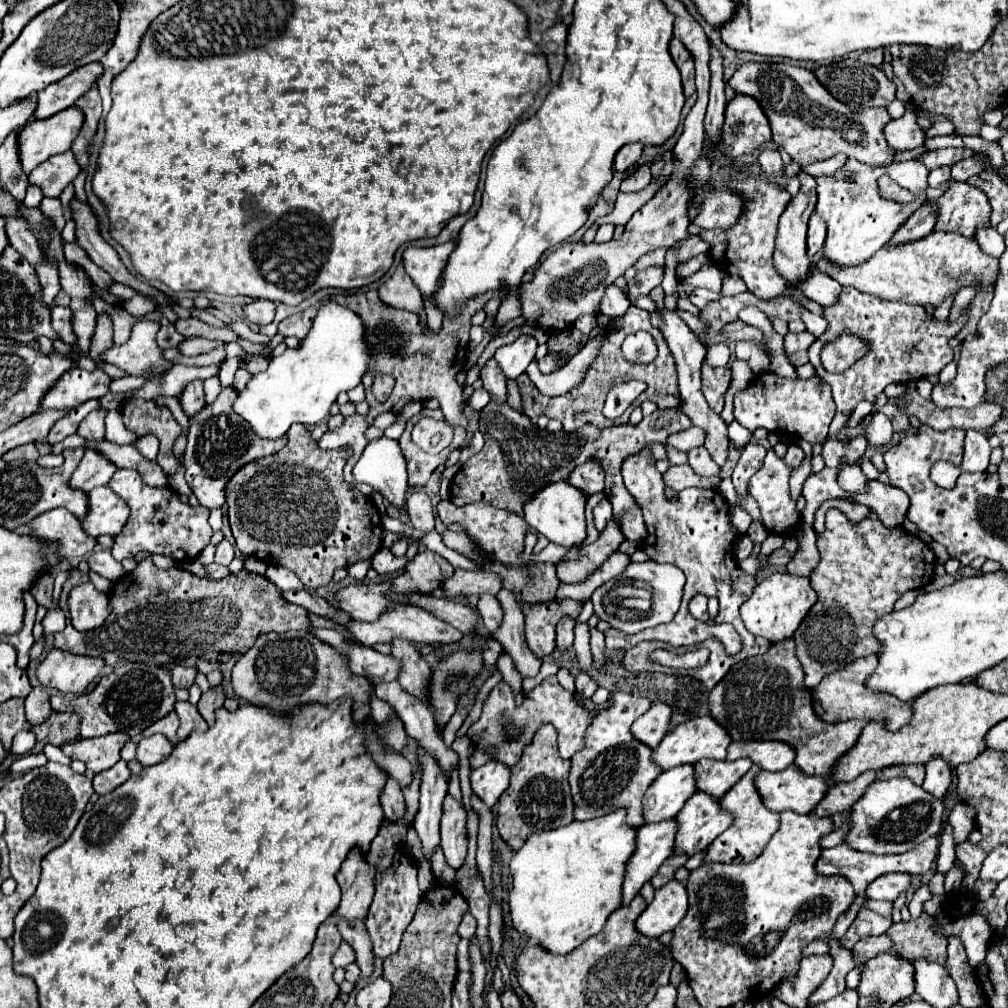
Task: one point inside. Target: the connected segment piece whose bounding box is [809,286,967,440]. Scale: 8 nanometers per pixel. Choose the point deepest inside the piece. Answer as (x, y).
(904, 342)

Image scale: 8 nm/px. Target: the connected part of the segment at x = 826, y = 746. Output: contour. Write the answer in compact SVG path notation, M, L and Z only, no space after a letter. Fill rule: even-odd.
M787 638L785 642L773 644L765 654L747 658L743 662L737 662L733 666L733 674L727 674L709 694L709 706L711 706L711 716L727 728L729 736L733 740L781 740L787 742L795 748L795 764L809 776L819 776L827 778L831 782L831 772L837 760L847 754L857 738L861 736L861 730L869 724L865 720L847 720L847 722L835 722L827 724L821 718L817 718L817 712L813 710L811 704L811 692L803 684L803 670L801 664L795 656L795 642L793 638Z

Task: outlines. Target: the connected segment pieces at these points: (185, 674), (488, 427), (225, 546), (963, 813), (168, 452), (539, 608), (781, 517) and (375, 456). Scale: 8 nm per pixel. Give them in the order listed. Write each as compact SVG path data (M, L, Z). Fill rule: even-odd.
M173 666L171 668L171 676L173 676L173 684L175 688L191 688L195 684L195 676L197 676L197 668L195 666Z
M489 402L481 410L479 432L485 438L485 446L475 454L467 464L459 468L455 480L451 480L451 500L455 506L465 506L469 502L491 504L501 510L511 510L521 516L521 502L535 494L549 482L565 480L575 466L583 464L589 458L597 458L607 476L605 476L605 496L613 506L613 516L621 522L621 532L631 542L641 542L645 538L643 512L637 500L625 490L619 472L621 462L629 454L639 454L647 444L661 444L669 434L679 432L692 426L689 417L680 407L669 410L657 410L651 416L645 416L639 424L619 424L605 430L585 424L583 428L567 434L557 432L549 434L547 430L537 428L527 416L515 412L509 404ZM677 424L677 428L675 428Z
M221 540L216 547L215 562L223 566L229 566L229 562L233 560L233 554L235 554L233 544L229 540Z
M957 804L949 816L949 822L955 832L955 842L965 842L971 828L975 828L975 810L967 804Z
M135 400L129 402L127 408L121 412L123 416L123 424L129 430L139 432L141 434L155 434L160 446L157 455L157 463L163 466L163 470L173 476L179 470L179 460L173 454L173 444L175 440L181 436L183 428L177 424L177 420L173 418L171 410L167 406L157 408L151 400Z
M563 598L563 600L549 600L549 602L521 602L521 610L525 614L525 636L529 650L543 658L555 650L555 626L563 616L577 618L583 610L579 600Z
M771 450L769 456L765 458L761 470L757 470L749 482L749 494L757 500L759 508L761 508L761 516L763 516L763 526L773 532L773 534L795 534L797 532L797 524L799 524L799 516L795 510L795 502L789 496L789 474L791 470L785 466L785 462Z
M387 436L371 440L355 464L355 482L365 482L389 498L391 504L403 506L407 492L407 470L399 442Z

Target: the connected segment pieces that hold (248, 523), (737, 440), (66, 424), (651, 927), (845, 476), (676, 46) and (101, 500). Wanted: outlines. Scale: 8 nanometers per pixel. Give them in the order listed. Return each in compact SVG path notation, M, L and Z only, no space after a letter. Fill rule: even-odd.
M293 424L289 428L289 442L281 452L243 466L225 488L229 524L241 554L263 560L265 564L289 568L311 590L327 586L333 572L339 568L349 568L361 560L373 560L381 548L383 524L371 498L363 496L343 480L343 466L351 456L351 446L335 450L317 448L317 442L311 440L309 428Z
M733 420L729 424L729 438L735 448L742 449L750 442L752 432L741 426L737 420Z
M89 400L85 404L77 406L70 410L63 418L59 419L51 428L47 440L50 445L54 445L66 437L76 433L80 422L89 414L89 412L99 409L97 400Z
M671 880L655 892L653 902L637 918L637 930L643 936L659 938L673 930L687 914L687 890L681 882Z
M845 460L837 468L837 484L847 492L863 492L865 490L865 474L857 464L847 464Z
M677 38L671 40L669 52L671 52L673 62L677 64L677 68L681 72L685 96L691 96L695 92L695 62L693 62L693 54L689 54L689 50L685 50L685 44L677 42Z
M109 484L97 486L97 490L89 492L89 514L81 518L83 528L91 536L111 534L117 536L121 526L129 520L129 506L109 490Z

